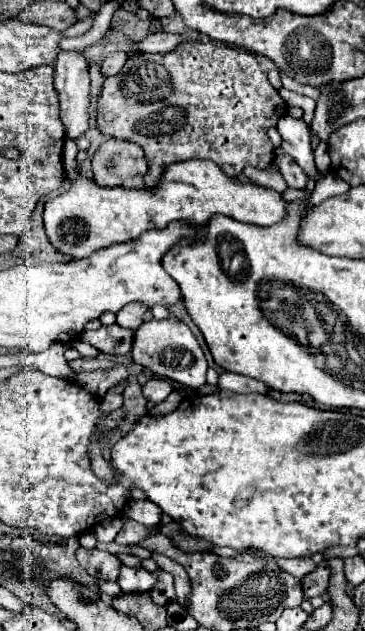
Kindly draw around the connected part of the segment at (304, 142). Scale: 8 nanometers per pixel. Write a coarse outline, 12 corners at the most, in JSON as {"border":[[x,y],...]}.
{"border":[[281,116],[277,130],[281,148],[303,168],[321,180],[313,162],[311,132],[301,118]]}

